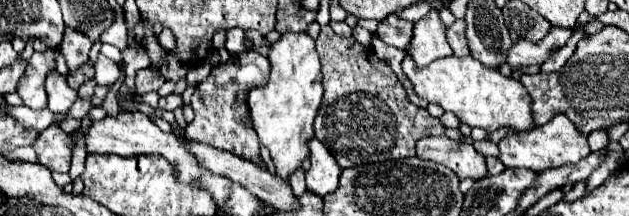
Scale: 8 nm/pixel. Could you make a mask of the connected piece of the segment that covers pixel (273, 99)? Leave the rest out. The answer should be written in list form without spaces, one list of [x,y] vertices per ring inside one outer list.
[[[285,33],[277,43],[273,43],[269,61],[269,83],[265,87],[251,89],[249,109],[253,129],[257,131],[261,145],[267,147],[271,153],[275,175],[287,181],[289,175],[297,171],[311,155],[307,143],[313,139],[313,121],[323,97],[321,65],[315,51],[315,41],[307,33]]]

